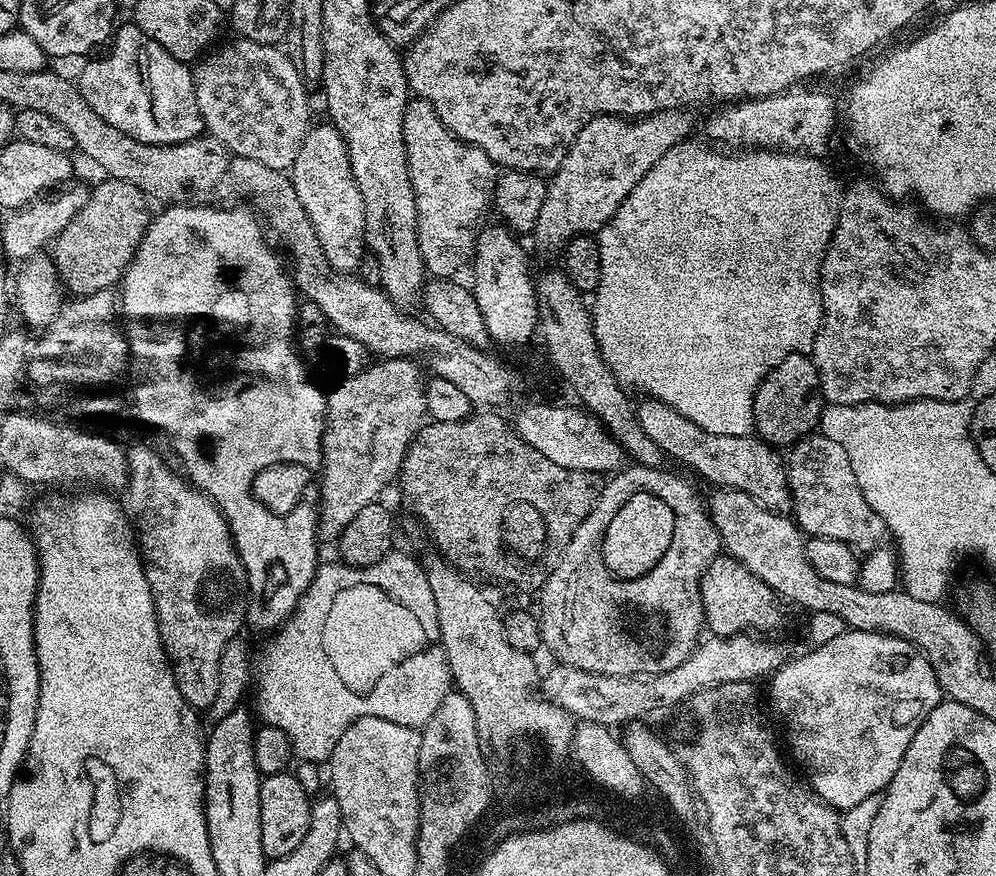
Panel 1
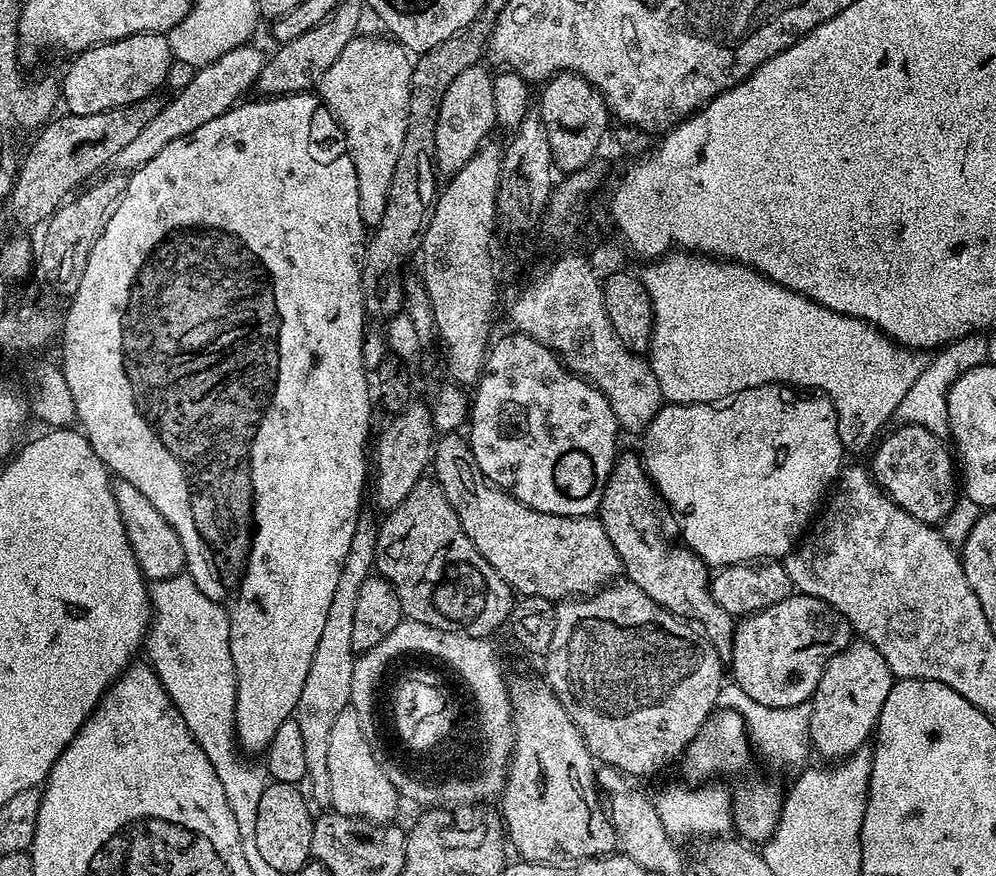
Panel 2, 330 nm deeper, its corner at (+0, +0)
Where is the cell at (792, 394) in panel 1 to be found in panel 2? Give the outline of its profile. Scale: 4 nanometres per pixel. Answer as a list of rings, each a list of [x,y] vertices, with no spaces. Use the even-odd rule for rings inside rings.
[[[763,384],[750,390],[742,390],[737,396],[721,404],[665,403],[644,429],[642,439],[644,439],[644,452],[642,451],[644,468],[652,480],[652,487],[662,497],[663,503],[667,507],[669,504],[680,515],[680,532],[684,535],[683,543],[694,555],[701,556],[705,564],[716,570],[725,568],[728,564],[776,562],[787,556],[805,535],[809,525],[813,523],[822,501],[835,485],[842,471],[842,465],[845,463],[844,456],[846,457],[846,449],[840,441],[838,418],[831,398],[812,390],[797,390],[795,387],[782,384]]]

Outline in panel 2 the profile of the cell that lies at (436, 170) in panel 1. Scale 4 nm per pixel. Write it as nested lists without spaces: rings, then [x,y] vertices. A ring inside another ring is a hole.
[[[483,63],[470,65],[458,78],[453,80],[442,98],[441,109],[438,112],[437,133],[435,135],[435,163],[441,173],[455,174],[462,170],[474,158],[474,154],[486,143],[492,128],[497,127],[494,114],[493,73],[483,68]]]

